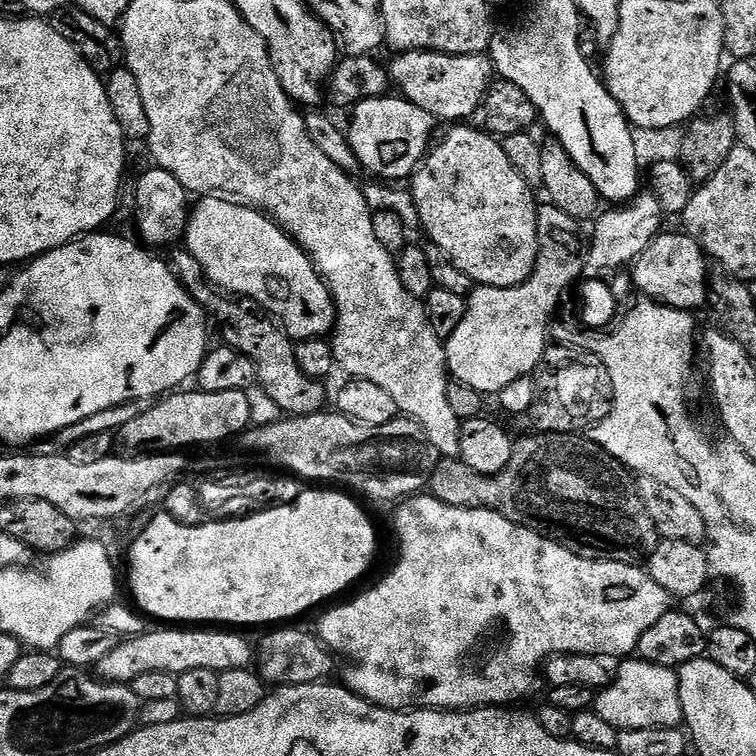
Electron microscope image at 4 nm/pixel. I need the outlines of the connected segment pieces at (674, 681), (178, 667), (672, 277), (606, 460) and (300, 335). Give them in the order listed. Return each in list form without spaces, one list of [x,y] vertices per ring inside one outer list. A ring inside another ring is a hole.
[[[624,658],[619,661],[620,669],[615,669],[605,688],[594,696],[594,710],[598,718],[603,718],[621,733],[626,730],[650,730],[651,728],[680,728],[684,724],[682,702],[679,701],[679,678],[670,668],[654,666],[639,658]]]
[[[160,626],[157,632],[145,630],[138,636],[121,639],[98,662],[95,675],[107,684],[131,685],[138,674],[165,672],[181,676],[186,670],[214,670],[222,673],[235,668],[249,667],[253,662],[252,648],[239,636],[236,630],[189,630],[184,626]],[[192,631],[192,632],[187,632]]]
[[[661,231],[660,235],[642,250],[642,254],[632,265],[632,283],[635,291],[649,300],[665,304],[667,308],[677,308],[683,312],[695,313],[696,308],[704,308],[708,299],[708,282],[710,279],[709,261],[700,249],[700,243],[683,231]]]
[[[550,432],[531,434],[515,441],[512,457],[502,470],[493,476],[470,470],[458,458],[441,458],[428,479],[430,494],[435,500],[446,502],[455,508],[485,508],[502,514],[510,522],[520,524],[552,540],[558,546],[578,554],[583,560],[609,560],[619,564],[639,565],[646,554],[652,553],[658,543],[654,522],[644,512],[642,502],[636,497],[633,477],[627,468],[615,460],[602,446],[598,446],[584,434]]]
[[[206,196],[191,209],[186,233],[186,247],[204,267],[204,275],[225,293],[247,298],[260,305],[269,317],[275,318],[293,341],[324,338],[336,323],[336,304],[323,278],[316,273],[312,259],[287,236],[274,221],[250,208],[219,196]]]

